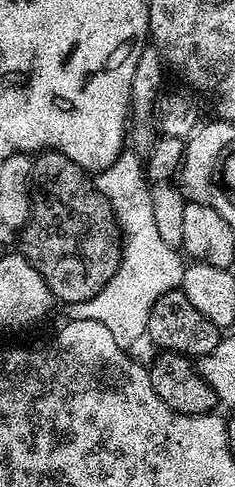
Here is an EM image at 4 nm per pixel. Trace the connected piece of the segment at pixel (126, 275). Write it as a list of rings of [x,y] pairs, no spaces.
[[[126,147],[122,149],[120,161],[117,161],[116,168],[109,174],[100,174],[96,178],[96,192],[100,196],[109,193],[109,197],[113,198],[116,205],[117,216],[121,217],[122,231],[128,236],[128,252],[125,253],[124,269],[117,274],[117,279],[110,285],[109,290],[104,290],[97,297],[93,297],[84,308],[84,316],[89,317],[93,321],[102,321],[111,331],[111,335],[115,339],[115,343],[122,347],[133,345],[148,330],[151,325],[153,310],[157,308],[157,301],[164,293],[176,290],[181,283],[181,275],[183,272],[183,261],[177,258],[178,250],[163,243],[163,239],[159,239],[159,231],[155,231],[155,215],[153,214],[153,195],[151,192],[150,182],[147,180],[147,165],[137,153],[132,153],[132,148]]]

